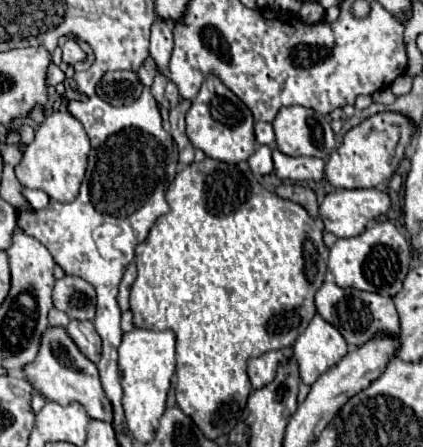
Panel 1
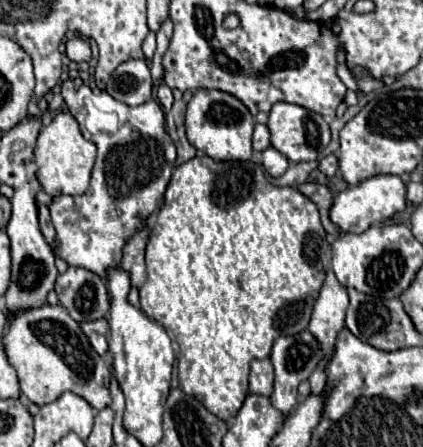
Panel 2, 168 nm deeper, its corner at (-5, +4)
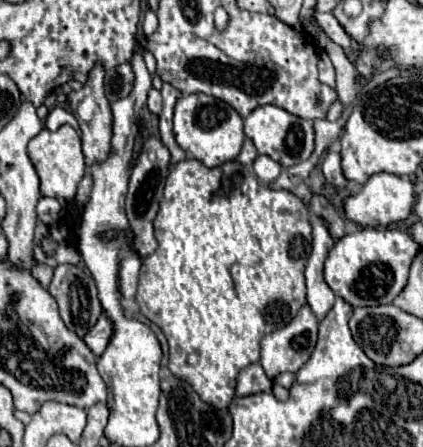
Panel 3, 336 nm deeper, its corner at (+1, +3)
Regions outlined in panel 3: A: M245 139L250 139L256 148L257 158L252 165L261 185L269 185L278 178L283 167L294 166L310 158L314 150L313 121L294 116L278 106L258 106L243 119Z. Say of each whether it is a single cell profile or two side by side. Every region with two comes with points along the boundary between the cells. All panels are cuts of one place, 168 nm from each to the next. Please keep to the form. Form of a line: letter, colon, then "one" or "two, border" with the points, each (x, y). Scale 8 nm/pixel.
A: two, border (258, 155), (265, 154), (283, 166)

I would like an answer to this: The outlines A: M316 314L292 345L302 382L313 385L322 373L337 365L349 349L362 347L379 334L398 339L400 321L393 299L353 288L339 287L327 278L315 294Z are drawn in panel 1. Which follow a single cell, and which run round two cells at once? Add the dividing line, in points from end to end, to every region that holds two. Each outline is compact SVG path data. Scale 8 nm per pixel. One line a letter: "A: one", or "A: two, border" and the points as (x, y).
A: two, border (316, 312), (338, 331), (351, 348)

